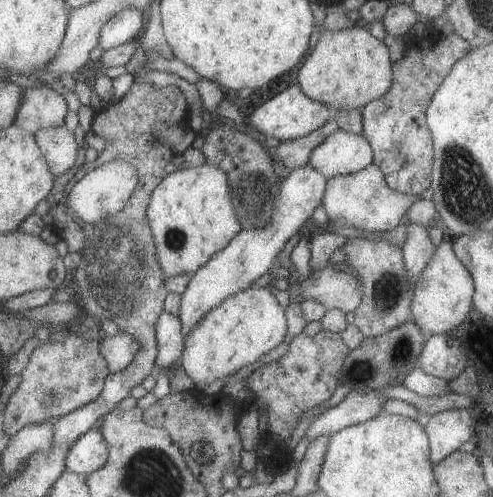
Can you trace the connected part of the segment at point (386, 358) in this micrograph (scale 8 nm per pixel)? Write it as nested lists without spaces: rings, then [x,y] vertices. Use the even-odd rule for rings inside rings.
[[[404,323],[391,331],[368,337],[344,361],[342,372],[339,374],[339,384],[350,390],[383,391],[389,386],[403,385],[405,378],[413,370],[420,369],[419,356],[425,346],[424,335],[416,323]]]

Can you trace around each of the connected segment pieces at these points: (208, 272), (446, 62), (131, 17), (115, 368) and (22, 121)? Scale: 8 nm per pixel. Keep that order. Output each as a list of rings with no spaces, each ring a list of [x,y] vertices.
[[[310,165],[294,169],[288,177],[282,179],[279,204],[267,225],[240,231],[226,248],[212,255],[212,258],[193,274],[186,292],[181,294],[181,311],[178,317],[182,323],[184,339],[203,316],[224,302],[225,298],[250,288],[256,280],[274,268],[277,256],[286,243],[293,243],[299,236],[302,224],[313,212],[320,210],[326,185],[327,178]]]
[[[456,33],[434,44],[426,37],[411,44],[402,59],[393,62],[393,83],[380,98],[363,106],[363,137],[371,144],[373,163],[384,173],[390,188],[408,196],[422,196],[431,186],[433,136],[427,123],[427,108],[434,93],[450,74],[452,67],[471,49],[469,42]]]
[[[133,8],[124,9],[101,28],[98,46],[104,51],[138,38],[146,27],[147,15]]]
[[[120,330],[117,336],[109,337],[100,333],[101,355],[107,362],[109,371],[117,373],[132,364],[140,345],[129,334]]]
[[[48,85],[25,89],[25,98],[18,113],[16,125],[33,132],[49,128],[60,128],[66,124],[70,114],[68,100]]]

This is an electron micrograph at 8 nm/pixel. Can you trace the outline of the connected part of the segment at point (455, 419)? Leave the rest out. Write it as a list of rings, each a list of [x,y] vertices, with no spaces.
[[[464,409],[433,414],[424,427],[429,436],[430,458],[434,465],[475,435],[474,418]]]

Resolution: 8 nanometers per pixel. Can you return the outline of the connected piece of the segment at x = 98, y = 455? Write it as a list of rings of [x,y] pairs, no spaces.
[[[97,427],[77,438],[68,457],[70,471],[89,475],[100,470],[109,460],[109,443]]]

